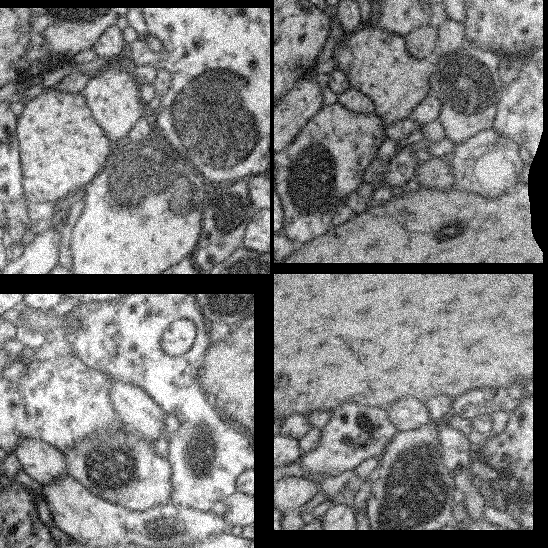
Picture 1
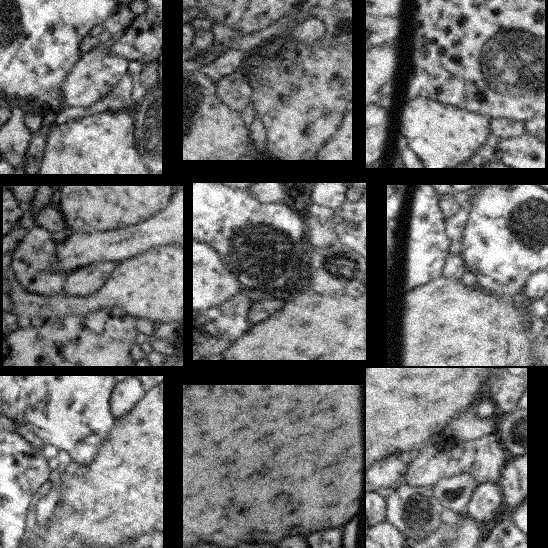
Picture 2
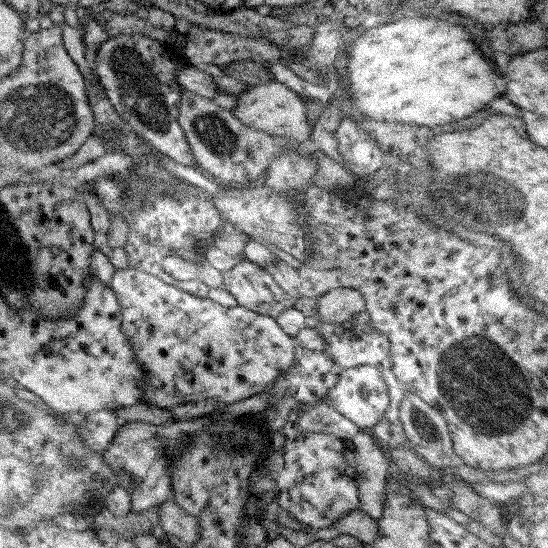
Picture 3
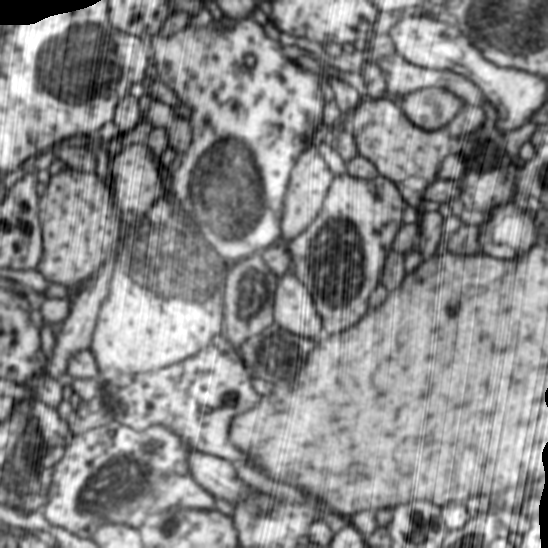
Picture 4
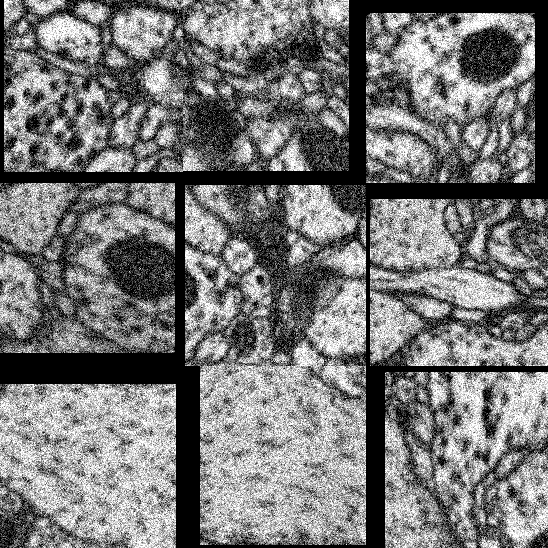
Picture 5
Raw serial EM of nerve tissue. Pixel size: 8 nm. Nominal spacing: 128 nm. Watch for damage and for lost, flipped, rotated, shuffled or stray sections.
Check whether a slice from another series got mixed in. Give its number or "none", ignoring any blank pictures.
3

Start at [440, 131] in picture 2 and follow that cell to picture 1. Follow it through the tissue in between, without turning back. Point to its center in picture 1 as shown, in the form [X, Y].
[375, 61]

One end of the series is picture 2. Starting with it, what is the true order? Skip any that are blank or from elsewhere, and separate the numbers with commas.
2, 5, 4, 1

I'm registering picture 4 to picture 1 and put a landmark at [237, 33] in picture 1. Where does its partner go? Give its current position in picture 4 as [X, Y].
[242, 89]

